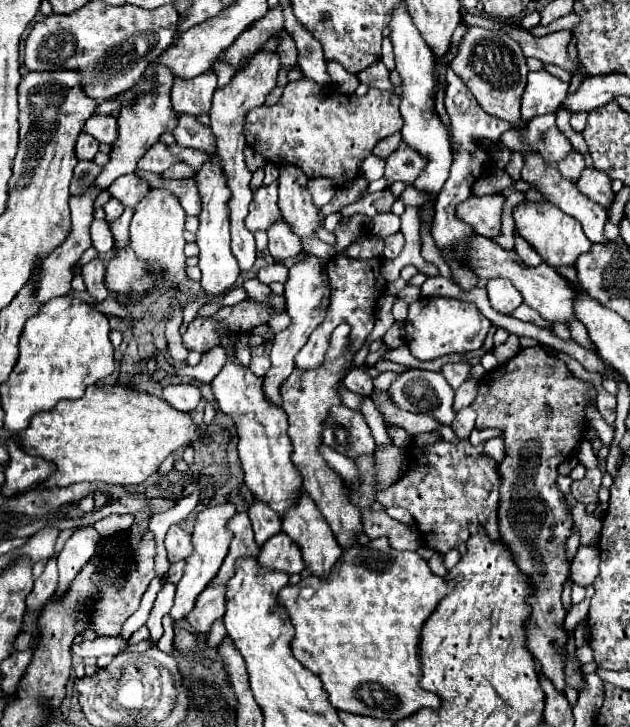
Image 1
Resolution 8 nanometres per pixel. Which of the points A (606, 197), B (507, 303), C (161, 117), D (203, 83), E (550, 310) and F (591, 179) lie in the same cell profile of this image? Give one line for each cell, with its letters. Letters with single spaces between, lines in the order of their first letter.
A F
B
C
D
E

